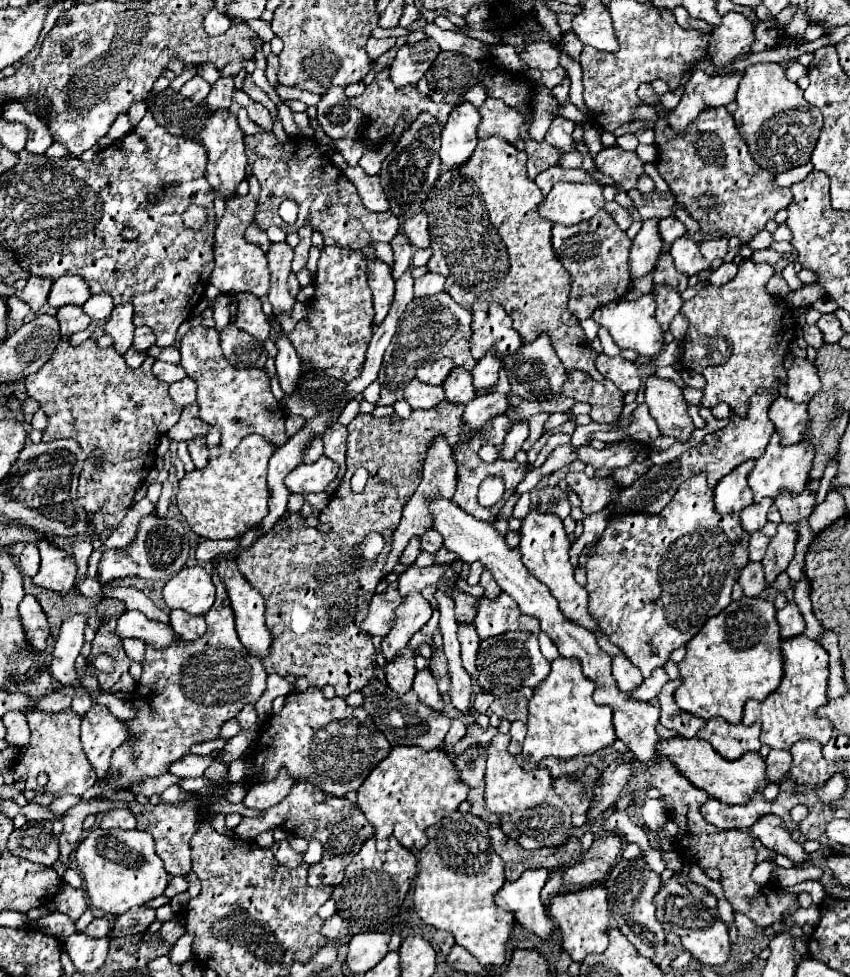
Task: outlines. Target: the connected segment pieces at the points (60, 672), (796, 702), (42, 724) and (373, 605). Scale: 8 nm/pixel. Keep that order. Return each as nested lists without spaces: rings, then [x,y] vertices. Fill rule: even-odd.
[[[76,613],[60,625],[60,635],[56,639],[56,645],[52,651],[52,665],[50,665],[52,677],[58,683],[80,687],[76,669],[74,669],[74,659],[80,655],[80,649],[84,645],[86,627],[88,627],[88,615],[84,613]]]
[[[796,635],[780,641],[782,657],[784,657],[784,677],[774,693],[770,693],[764,701],[750,699],[744,705],[744,725],[752,725],[754,721],[762,723],[760,741],[772,749],[790,749],[800,739],[812,739],[820,745],[826,745],[832,737],[832,725],[828,719],[818,719],[814,713],[826,699],[828,685],[828,653],[822,645],[808,639],[806,635]]]
[[[72,709],[60,713],[44,713],[34,711],[28,715],[28,727],[32,731],[28,747],[22,751],[18,749],[18,757],[14,761],[14,779],[18,781],[26,777],[27,773],[46,773],[48,785],[40,789],[40,795],[78,795],[82,797],[96,783],[96,771],[92,769],[90,761],[84,757],[80,745],[80,717],[72,713]]]
[[[390,583],[382,593],[376,593],[370,601],[368,613],[360,623],[360,631],[368,633],[370,637],[384,637],[392,623],[392,613],[400,605],[402,597],[396,593],[396,583]]]

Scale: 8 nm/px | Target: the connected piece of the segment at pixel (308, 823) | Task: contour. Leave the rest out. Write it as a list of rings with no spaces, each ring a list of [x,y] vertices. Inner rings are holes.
[[[304,781],[296,783],[290,793],[280,801],[278,805],[264,809],[260,817],[250,819],[242,817],[240,825],[236,827],[236,835],[244,841],[254,841],[254,837],[262,831],[270,831],[274,827],[282,827],[298,837],[304,839],[318,839],[324,847],[324,855],[318,863],[310,865],[308,869],[308,883],[312,887],[318,885],[340,885],[344,879],[344,869],[352,861],[352,857],[360,851],[362,841],[366,841],[370,835],[374,835],[372,825],[366,821],[364,813],[358,809],[356,803],[350,803],[346,797],[332,797],[322,793],[320,789],[314,789],[314,785],[308,785]]]

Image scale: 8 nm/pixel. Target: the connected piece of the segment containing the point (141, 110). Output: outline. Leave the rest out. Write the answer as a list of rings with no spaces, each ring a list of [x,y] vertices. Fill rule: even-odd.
[[[143,101],[135,103],[132,105],[132,107],[130,107],[127,114],[129,116],[130,122],[134,127],[142,120],[146,111],[147,107]]]

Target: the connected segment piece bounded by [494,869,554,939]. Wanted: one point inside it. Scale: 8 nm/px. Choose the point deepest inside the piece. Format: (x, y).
(522, 897)

